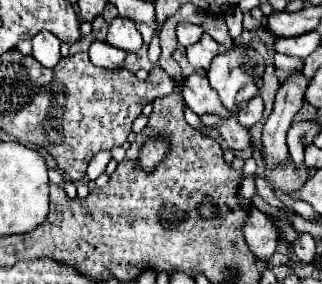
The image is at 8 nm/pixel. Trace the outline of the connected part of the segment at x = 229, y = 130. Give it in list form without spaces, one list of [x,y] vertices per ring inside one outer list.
[[[203,115],[201,121],[207,125],[207,129],[215,129],[231,149],[249,149],[253,147],[251,143],[251,135],[249,135],[249,129],[239,125],[239,121],[235,117],[227,117],[227,119],[221,119],[217,115]]]

